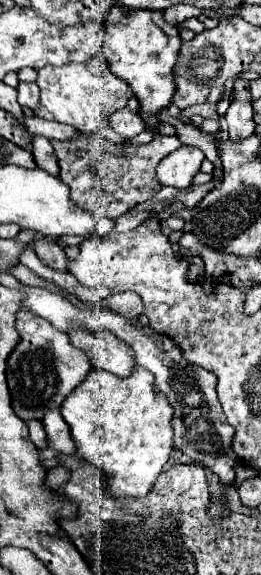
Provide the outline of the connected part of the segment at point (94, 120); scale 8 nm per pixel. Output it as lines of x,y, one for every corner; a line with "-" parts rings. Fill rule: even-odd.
96,55
86,63
68,63
62,67
46,65
38,71
36,85
40,87
40,105
34,113
42,119
68,123
82,133
98,133
108,125
108,117
126,107
128,99
134,95
126,81
112,77
104,55

